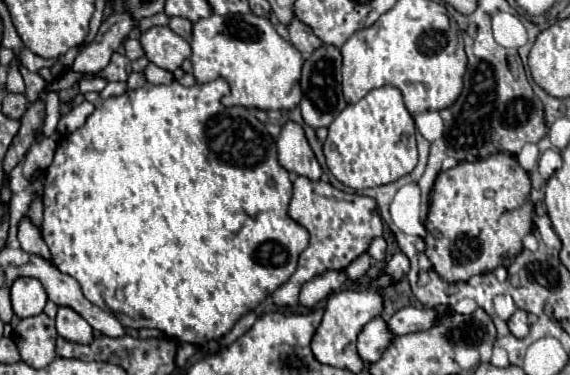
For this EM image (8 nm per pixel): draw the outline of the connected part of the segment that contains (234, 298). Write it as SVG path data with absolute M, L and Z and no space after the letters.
M217 78L213 82L195 84L191 88L185 88L179 82L167 86L145 84L143 88L127 90L121 96L105 98L97 104L95 112L79 130L67 134L59 142L55 158L47 168L43 190L45 216L41 232L51 250L51 260L63 274L73 276L81 284L83 294L89 302L113 314L125 328L157 328L171 338L191 344L207 344L209 340L219 340L235 326L243 314L255 310L257 304L261 304L269 294L273 294L291 278L297 268L299 254L309 244L309 232L287 214L293 184L289 180L289 172L277 162L277 146L271 134L249 108L225 108L221 104L221 98L227 94L229 84L223 78Z

